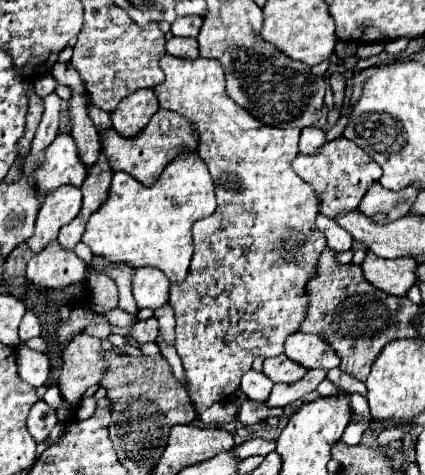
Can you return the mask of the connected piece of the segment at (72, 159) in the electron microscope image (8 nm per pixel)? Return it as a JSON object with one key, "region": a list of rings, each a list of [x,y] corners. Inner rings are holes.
{"region":[[[58,135],[50,147],[44,149],[44,161],[36,167],[34,179],[42,195],[52,193],[60,185],[80,187],[86,179],[86,167],[78,157],[72,135]]]}

